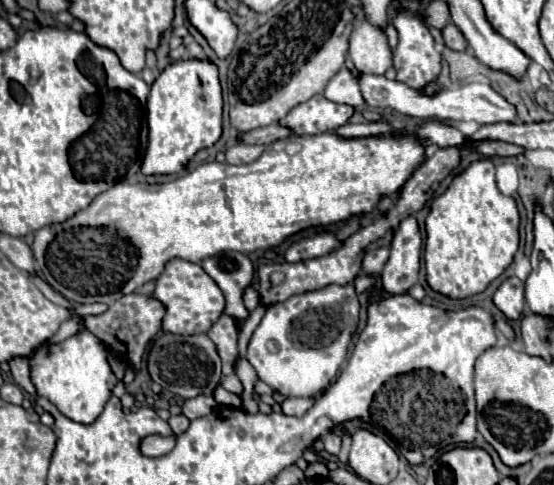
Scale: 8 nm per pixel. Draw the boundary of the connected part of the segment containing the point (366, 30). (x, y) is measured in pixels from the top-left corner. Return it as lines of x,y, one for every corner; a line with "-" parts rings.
361,22
353,28
349,38
349,58
359,72
369,74
385,74
393,64
385,32
373,28
369,22

